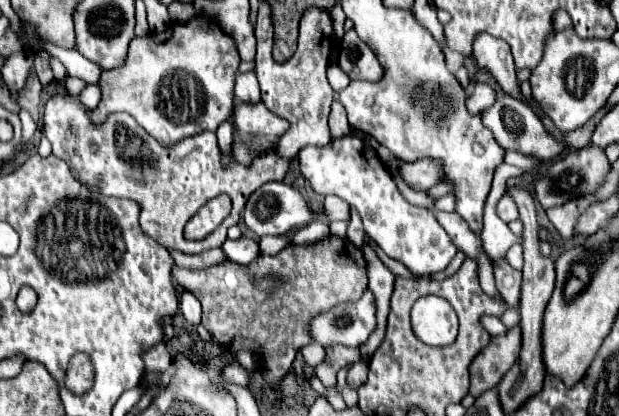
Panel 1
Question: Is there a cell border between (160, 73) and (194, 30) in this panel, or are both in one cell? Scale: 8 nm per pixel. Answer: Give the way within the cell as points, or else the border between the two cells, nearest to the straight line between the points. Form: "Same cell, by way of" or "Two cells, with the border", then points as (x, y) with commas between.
Same cell, by way of (180, 55)

